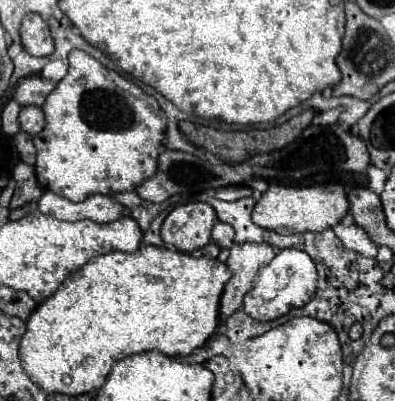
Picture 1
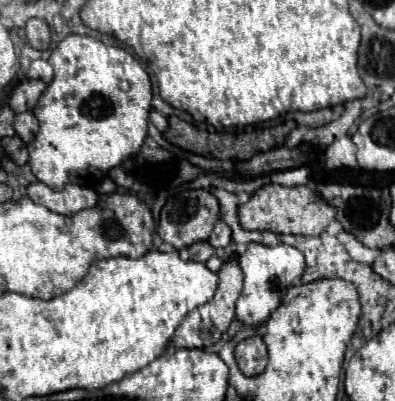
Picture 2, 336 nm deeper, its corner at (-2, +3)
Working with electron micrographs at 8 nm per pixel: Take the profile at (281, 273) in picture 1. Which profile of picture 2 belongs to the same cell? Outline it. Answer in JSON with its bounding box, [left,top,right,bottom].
[236,243,304,327]

